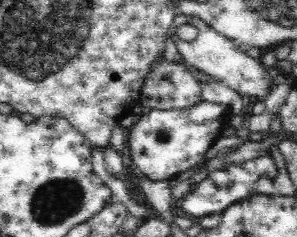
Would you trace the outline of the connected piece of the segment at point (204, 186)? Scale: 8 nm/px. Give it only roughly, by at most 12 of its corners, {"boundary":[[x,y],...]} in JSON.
{"boundary":[[266,154],[210,171],[182,197],[191,217],[221,214],[276,179]]}

